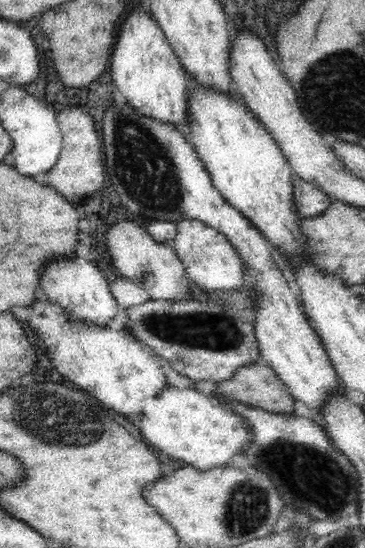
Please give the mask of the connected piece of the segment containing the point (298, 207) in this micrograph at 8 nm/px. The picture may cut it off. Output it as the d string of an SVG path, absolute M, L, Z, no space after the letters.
M298 177L294 179L293 206L299 217L309 219L321 215L334 201L321 188L305 182Z

